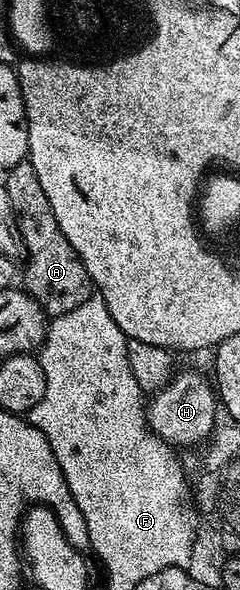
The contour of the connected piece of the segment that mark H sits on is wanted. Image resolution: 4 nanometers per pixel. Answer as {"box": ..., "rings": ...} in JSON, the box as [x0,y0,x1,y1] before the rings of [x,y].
{"box":[147,371,217,448],"rings":[[[183,371],[164,384],[150,396],[147,412],[147,426],[152,433],[170,443],[172,448],[191,447],[194,443],[206,444],[216,430],[215,407],[217,411],[217,391],[203,375],[195,371]]]}

